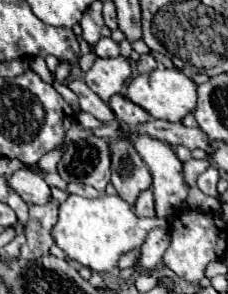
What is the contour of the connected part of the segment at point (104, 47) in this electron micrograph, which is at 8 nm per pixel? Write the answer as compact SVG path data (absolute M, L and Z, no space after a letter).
M101 38L95 46L93 46L95 54L99 58L115 58L119 56L119 44L113 38Z

